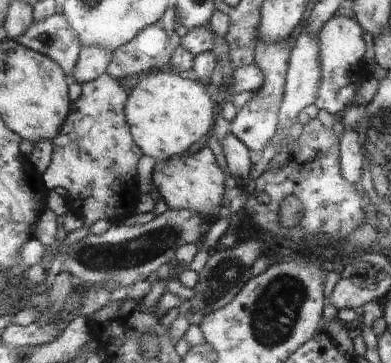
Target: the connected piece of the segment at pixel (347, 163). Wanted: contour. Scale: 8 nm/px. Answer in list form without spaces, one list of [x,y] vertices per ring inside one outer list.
[[[352,129],[343,130],[340,139],[339,152],[342,172],[351,185],[362,183],[365,172],[364,150],[359,143],[358,132]]]

